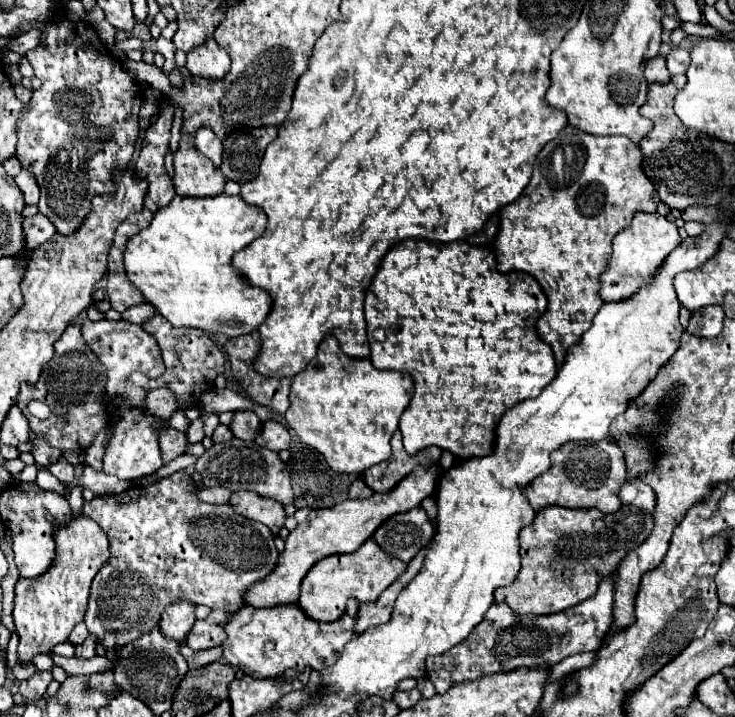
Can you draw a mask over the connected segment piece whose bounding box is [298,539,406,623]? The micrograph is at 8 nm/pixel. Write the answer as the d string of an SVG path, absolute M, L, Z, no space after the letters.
M368 539L354 553L332 555L314 563L314 567L306 573L306 579L302 581L298 607L302 607L306 617L314 621L334 623L340 619L340 615L346 613L346 601L350 597L356 597L358 601L376 601L380 593L404 573L404 569L406 563L382 553L382 549L372 539Z

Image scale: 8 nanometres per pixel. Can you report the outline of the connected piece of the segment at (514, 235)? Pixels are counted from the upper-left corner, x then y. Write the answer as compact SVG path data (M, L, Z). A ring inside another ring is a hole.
M566 125L556 139L552 139L550 143L544 145L544 149L538 153L538 159L534 163L534 173L532 173L532 179L530 183L526 185L524 193L514 201L514 203L508 203L506 207L500 209L498 217L500 217L500 225L498 225L498 233L492 241L492 249L494 249L494 255L496 255L496 263L498 263L498 271L502 273L508 273L508 271L524 271L524 273L530 273L544 289L546 297L548 297L548 307L546 311L542 313L542 317L538 319L536 323L536 331L538 335L552 345L552 351L554 351L554 357L556 357L556 363L560 365L564 361L564 355L566 351L570 349L570 345L578 343L580 335L590 327L594 315L598 313L600 305L602 305L602 299L598 295L598 289L600 289L600 273L606 271L606 265L608 265L608 257L610 257L610 251L612 251L612 237L626 229L630 223L632 223L632 217L636 211L656 211L656 205L658 205L658 193L654 189L654 183L646 177L646 173L642 171L642 151L636 143L632 143L630 139L626 137L598 137L598 135L586 135L584 131L578 131L578 127L570 127Z

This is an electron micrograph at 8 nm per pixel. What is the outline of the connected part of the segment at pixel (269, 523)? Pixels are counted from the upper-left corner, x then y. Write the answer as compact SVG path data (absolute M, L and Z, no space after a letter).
M236 491L230 497L230 505L240 515L264 523L274 535L278 535L278 531L284 527L286 511L280 503L274 503L274 499L254 495L254 491Z

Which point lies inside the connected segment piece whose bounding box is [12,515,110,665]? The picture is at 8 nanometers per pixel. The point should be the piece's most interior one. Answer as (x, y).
(46, 609)

